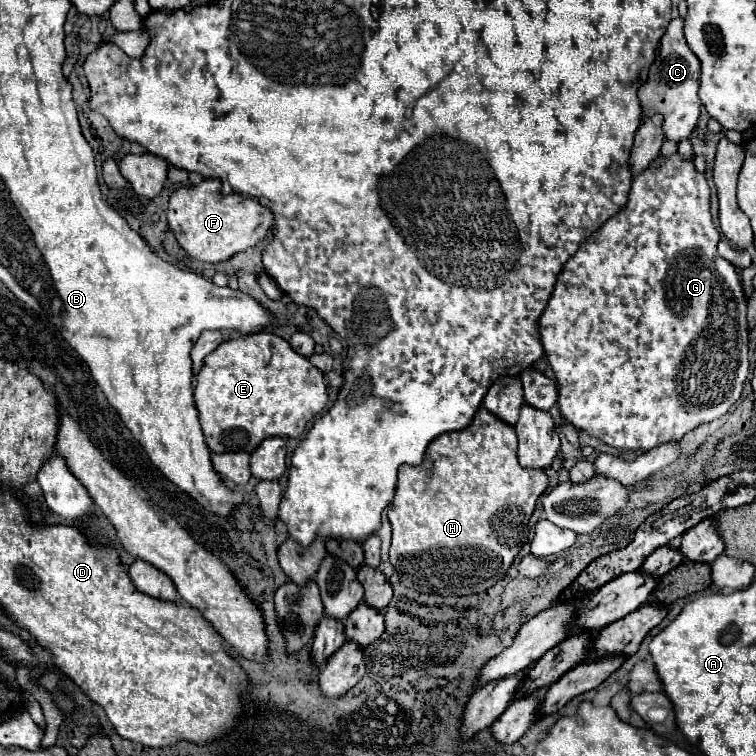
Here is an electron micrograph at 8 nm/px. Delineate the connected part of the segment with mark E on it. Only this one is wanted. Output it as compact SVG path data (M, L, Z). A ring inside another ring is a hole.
M262 331L222 341L222 345L218 345L218 349L210 353L210 357L206 357L200 373L196 375L194 399L200 411L200 425L210 451L252 453L268 437L300 437L306 425L326 405L328 391L324 385L324 375L318 373L308 357L294 353L288 341L284 341L276 333Z

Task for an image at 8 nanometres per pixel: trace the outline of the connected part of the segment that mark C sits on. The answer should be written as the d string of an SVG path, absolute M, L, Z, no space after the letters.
M680 17L670 21L670 25L660 41L656 61L650 67L648 81L638 91L638 97L640 97L642 107L644 107L644 117L648 115L648 111L662 113L664 115L664 125L662 125L664 135L666 135L666 139L672 139L672 141L680 141L692 133L692 129L698 123L700 107L702 107L700 97L698 97L700 61L686 45L682 25L684 25L684 21Z

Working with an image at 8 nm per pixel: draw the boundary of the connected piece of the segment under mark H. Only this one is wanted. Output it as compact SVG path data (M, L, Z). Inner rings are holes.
M484 407L478 409L474 421L462 429L462 431L454 431L454 433L444 433L440 437L436 437L428 449L426 449L426 457L418 467L410 467L410 465L402 465L400 473L398 473L398 483L396 483L396 495L394 501L388 509L388 519L392 525L392 545L390 545L390 563L394 565L394 569L400 573L402 585L416 589L420 593L442 593L442 595L462 595L462 593L480 593L490 589L492 585L496 585L508 571L508 567L512 565L514 557L518 555L520 547L528 541L528 519L534 511L534 505L538 501L538 497L544 493L544 489L548 487L548 477L542 469L524 469L518 463L516 457L516 431L514 427L506 425L504 421L500 421L498 417L494 417L492 413L488 413Z

